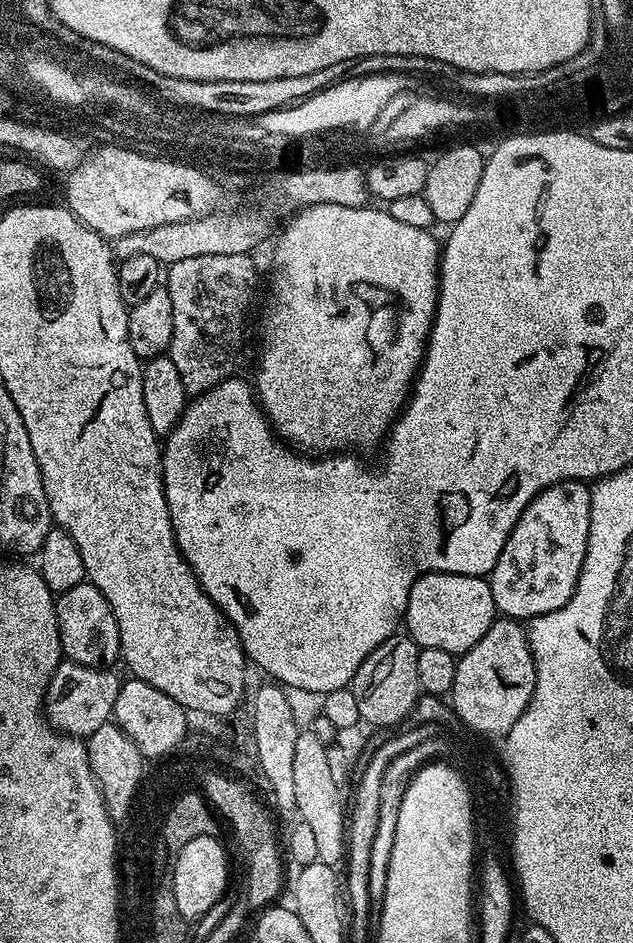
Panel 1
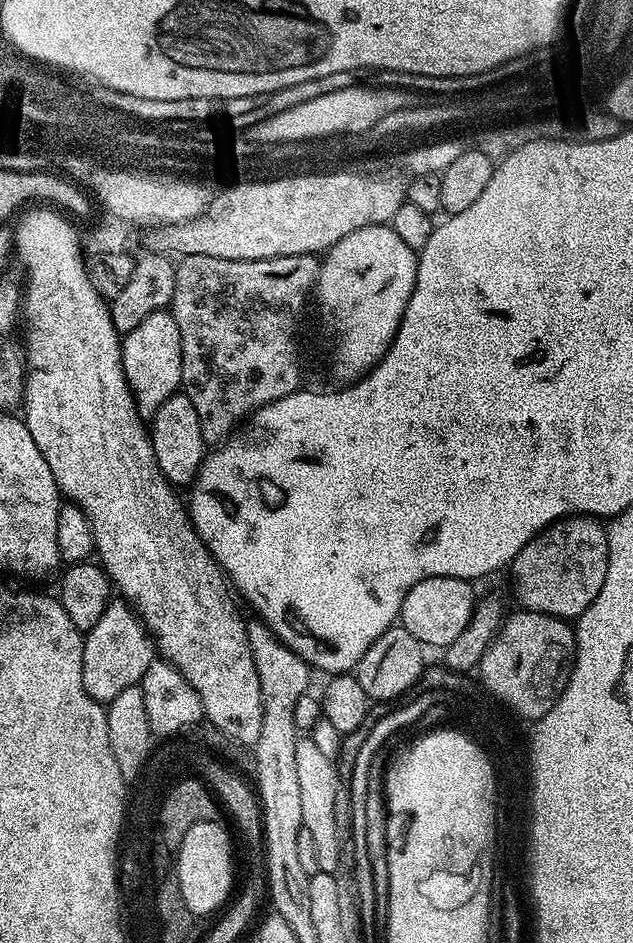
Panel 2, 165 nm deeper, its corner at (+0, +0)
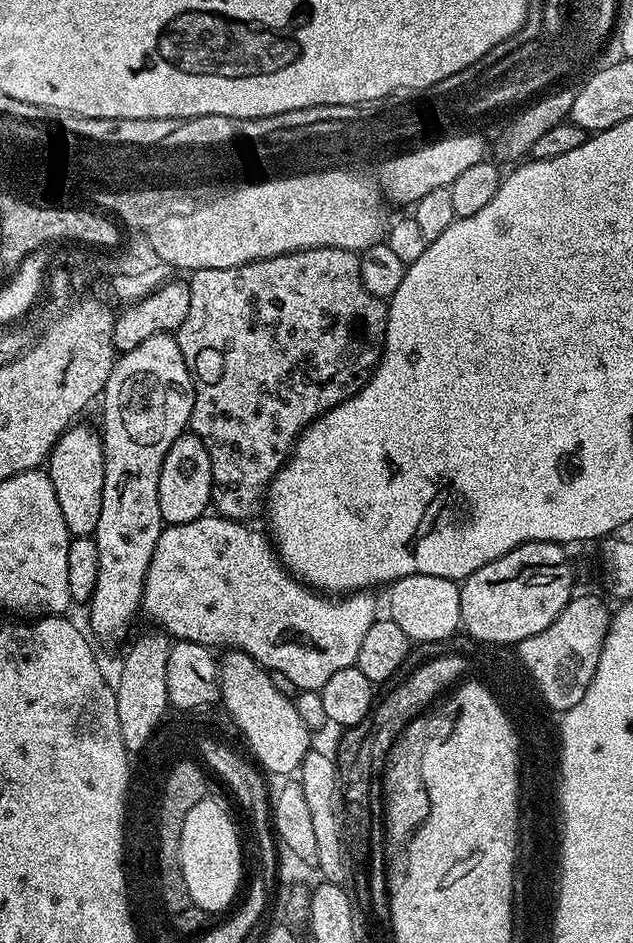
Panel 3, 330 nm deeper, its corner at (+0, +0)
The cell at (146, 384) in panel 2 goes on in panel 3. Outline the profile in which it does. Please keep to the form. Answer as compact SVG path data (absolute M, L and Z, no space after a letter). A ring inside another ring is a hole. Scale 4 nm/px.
M163 332L146 338L134 350L119 353L116 364L110 370L110 378L102 393L104 400L104 481L102 482L102 514L98 514L98 526L94 539L98 546L98 586L94 586L92 599L87 601L88 624L93 637L112 640L141 611L144 583L154 558L154 546L158 546L160 532L166 525L162 510L158 510L158 478L162 474L162 462L170 446L189 427L196 401L196 386L192 372L184 360L175 335Z

